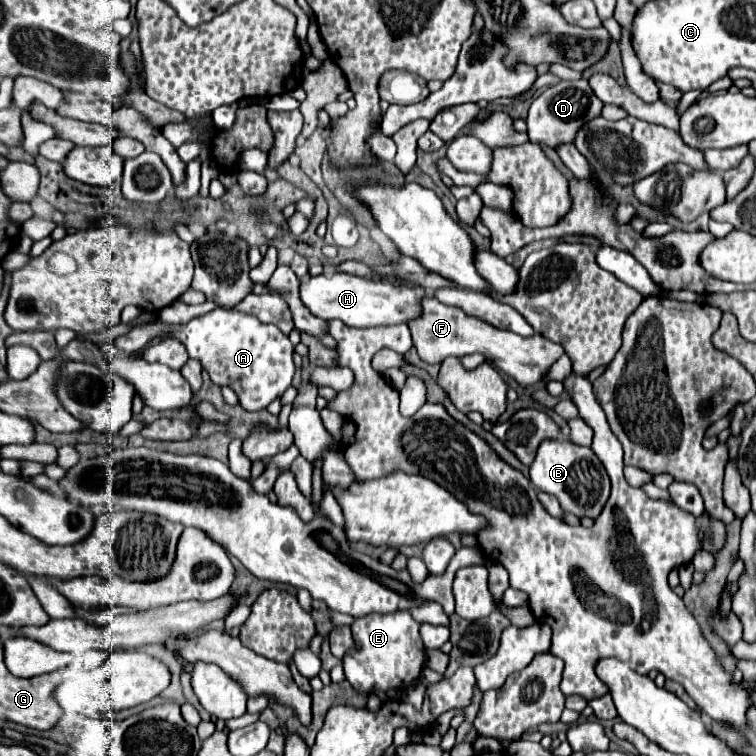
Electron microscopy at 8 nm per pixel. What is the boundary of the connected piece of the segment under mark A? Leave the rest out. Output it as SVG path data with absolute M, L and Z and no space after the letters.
M217 308L189 320L187 324L145 324L131 328L125 336L117 338L117 342L121 350L143 350L151 340L167 336L179 340L187 348L189 358L201 362L213 384L231 388L239 396L239 404L249 412L267 408L293 382L295 348L289 342L289 336L285 336L277 326L263 324L257 318L237 310Z

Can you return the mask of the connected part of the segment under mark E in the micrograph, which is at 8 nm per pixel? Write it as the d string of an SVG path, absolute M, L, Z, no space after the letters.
M407 610L395 614L369 614L356 619L351 624L355 646L343 656L345 678L351 686L363 692L387 692L389 688L403 690L413 684L425 666L425 648L419 636L419 626L421 624L415 622Z

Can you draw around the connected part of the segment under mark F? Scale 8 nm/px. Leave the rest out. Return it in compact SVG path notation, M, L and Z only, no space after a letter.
M425 296L421 300L421 316L409 320L407 326L411 330L413 346L417 348L417 354L423 362L441 364L447 356L463 358L467 354L481 352L487 356L491 364L495 364L505 374L513 376L521 386L539 382L547 368L563 354L563 348L559 344L547 342L547 338L539 334L535 334L535 338L519 338L517 334L511 334L507 330L495 330L495 326L479 318L473 318L459 308L447 306L431 296Z

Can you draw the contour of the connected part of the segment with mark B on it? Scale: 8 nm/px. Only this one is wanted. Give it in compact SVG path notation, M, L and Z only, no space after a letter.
M547 440L539 446L537 456L529 468L531 482L537 490L553 494L565 512L575 516L597 518L605 506L611 490L609 476L591 448L577 446L571 440Z

